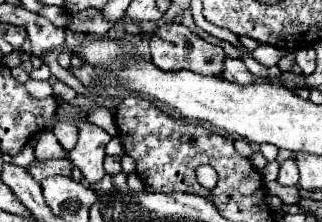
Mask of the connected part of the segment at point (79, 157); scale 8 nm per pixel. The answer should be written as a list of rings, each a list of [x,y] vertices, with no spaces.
[[[69,103],[59,105],[57,117],[63,121],[75,121],[79,129],[79,141],[69,153],[69,159],[79,167],[89,183],[99,183],[105,177],[103,169],[103,159],[105,159],[105,145],[111,141],[111,135],[87,121],[83,109],[71,109]]]

